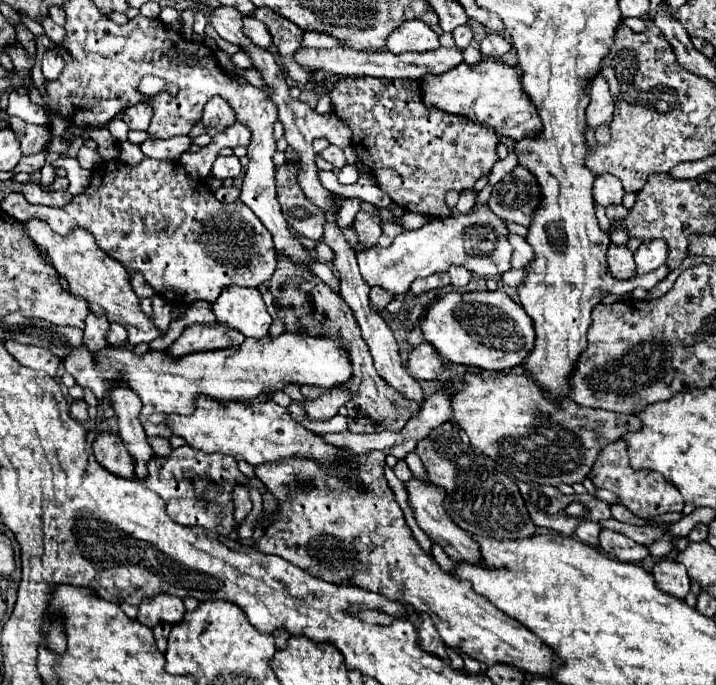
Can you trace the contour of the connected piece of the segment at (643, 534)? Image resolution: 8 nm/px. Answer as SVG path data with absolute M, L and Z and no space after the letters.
M608 519L604 521L604 525L600 525L602 529L612 529L612 531L618 531L630 539L634 539L636 543L640 545L648 545L648 543L654 543L656 539L660 539L668 525L660 525L660 527L634 527L634 525L628 525L628 523L620 523L616 519Z

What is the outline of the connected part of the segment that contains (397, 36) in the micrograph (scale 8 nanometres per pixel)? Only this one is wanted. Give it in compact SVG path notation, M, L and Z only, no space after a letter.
M418 19L402 23L386 39L386 49L396 55L406 53L406 51L424 53L424 51L434 51L438 47L440 47L438 35L424 21L418 21Z

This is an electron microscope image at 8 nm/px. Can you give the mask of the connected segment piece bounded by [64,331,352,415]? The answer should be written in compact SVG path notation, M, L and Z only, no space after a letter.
M290 331L280 337L262 337L260 341L246 339L236 349L200 351L184 357L170 357L166 351L136 355L124 347L106 347L98 353L90 353L86 345L80 345L64 357L64 369L76 379L76 385L88 387L100 405L108 389L132 389L142 401L144 415L190 415L196 409L198 397L208 397L218 403L242 403L260 395L272 397L272 393L284 391L286 385L330 389L348 383L352 377L348 351L338 339L308 337Z

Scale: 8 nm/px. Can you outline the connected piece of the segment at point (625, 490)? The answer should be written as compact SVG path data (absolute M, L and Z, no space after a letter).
M624 439L614 441L614 443L606 445L606 449L602 449L602 453L596 457L596 463L590 469L588 477L592 479L592 483L598 489L612 491L616 495L616 503L624 505L636 517L642 517L642 519L650 519L654 515L664 515L664 513L674 513L674 511L680 513L682 507L684 507L684 497L658 471L646 471L646 469L644 471L634 471L630 467L628 443Z

